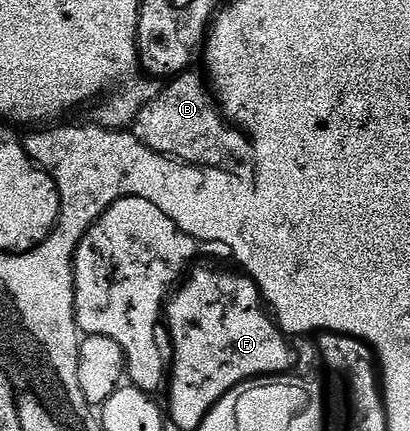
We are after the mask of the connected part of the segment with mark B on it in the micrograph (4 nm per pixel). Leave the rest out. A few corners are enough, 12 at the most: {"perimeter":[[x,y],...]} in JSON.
{"perimeter":[[170,78],[131,124],[155,153],[205,164],[246,160],[208,82]]}

